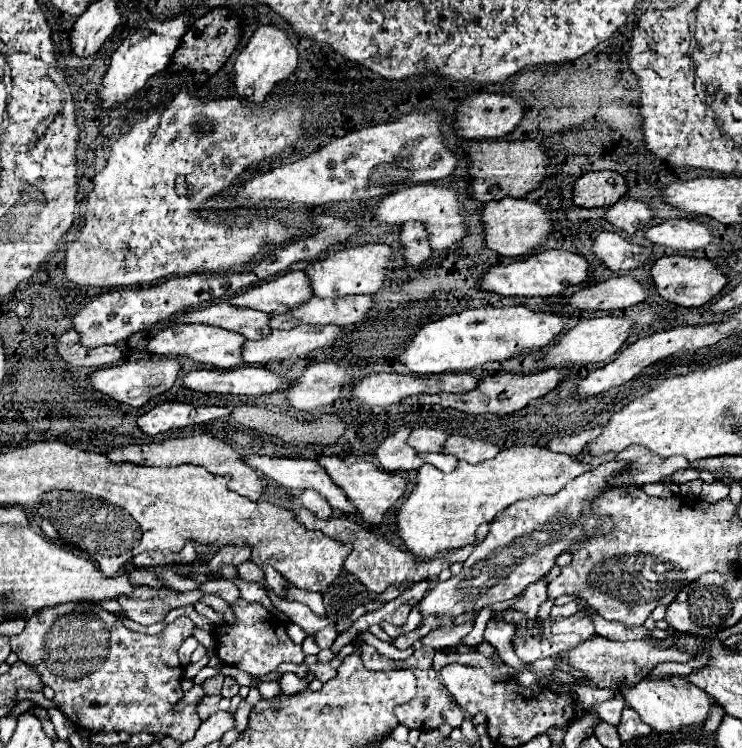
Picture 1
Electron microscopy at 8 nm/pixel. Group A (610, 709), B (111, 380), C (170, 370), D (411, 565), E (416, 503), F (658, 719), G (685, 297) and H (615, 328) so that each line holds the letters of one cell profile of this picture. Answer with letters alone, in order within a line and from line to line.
A
B C
D
E
F
G
H

